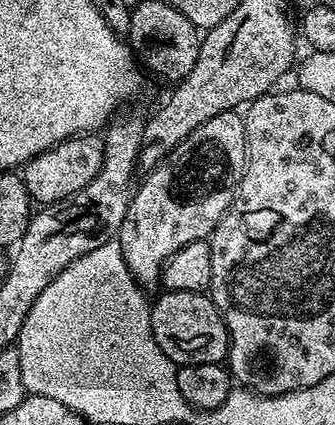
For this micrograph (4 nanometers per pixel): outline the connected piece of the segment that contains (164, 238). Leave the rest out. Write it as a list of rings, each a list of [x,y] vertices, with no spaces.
[[[239,112],[214,115],[202,123],[178,147],[174,147],[164,160],[147,174],[148,177],[131,194],[128,210],[122,219],[122,227],[118,234],[120,250],[126,259],[126,267],[132,272],[141,286],[156,285],[160,279],[160,270],[186,243],[194,243],[211,238],[222,215],[232,206],[240,176],[244,174],[244,118]]]

